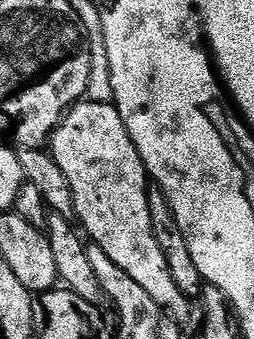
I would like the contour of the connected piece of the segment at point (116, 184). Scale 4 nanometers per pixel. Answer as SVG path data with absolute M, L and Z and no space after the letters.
M87 98L76 104L63 117L59 127L52 132L49 151L57 166L61 166L65 178L69 178L69 186L73 190L75 216L81 228L83 223L82 231L88 237L91 235L93 243L101 246L101 250L105 250L105 254L109 254L109 258L113 258L113 262L121 266L121 270L125 270L125 274L129 274L133 282L138 282L149 293L149 298L157 302L160 310L178 322L186 322L185 320L191 316L192 301L180 290L177 282L173 282L167 269L165 256L153 230L147 168L143 164L141 154L137 154L137 146L133 146L129 132L125 130L125 122L115 109L114 103L98 104L96 100Z

